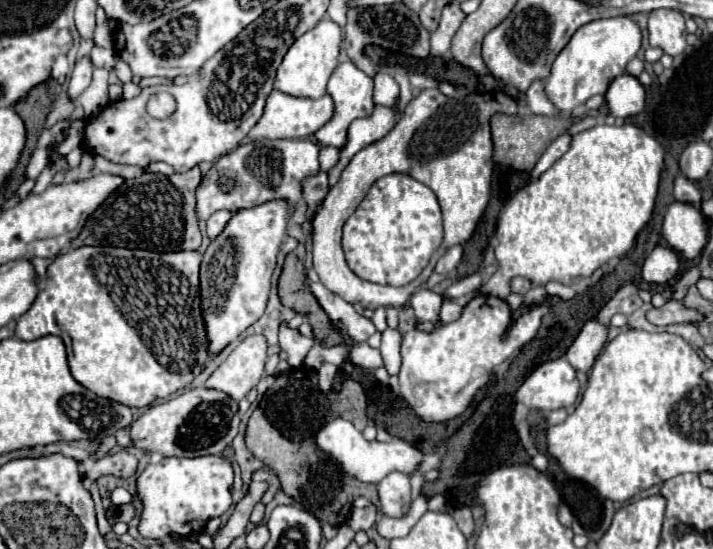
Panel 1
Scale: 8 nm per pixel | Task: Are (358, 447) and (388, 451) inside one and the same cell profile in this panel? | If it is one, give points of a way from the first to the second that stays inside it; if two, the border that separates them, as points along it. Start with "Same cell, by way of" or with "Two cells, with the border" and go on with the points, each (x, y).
Same cell, by way of (372, 456)

